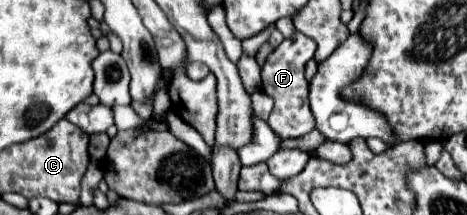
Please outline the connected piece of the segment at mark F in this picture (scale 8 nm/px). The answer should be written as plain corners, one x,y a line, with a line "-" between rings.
294,33
292,37
284,39
274,53
268,57
266,65
262,67
262,89
266,95
274,99
274,109
268,117
268,125
282,137
302,137
310,133
316,125
312,111
310,111
310,101
308,101
308,81
304,77
306,63
314,57
316,43
302,33

